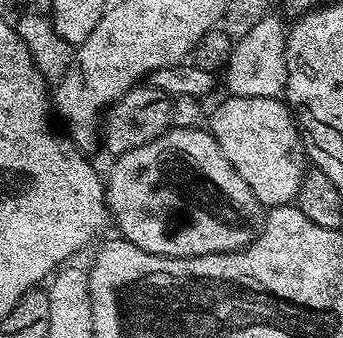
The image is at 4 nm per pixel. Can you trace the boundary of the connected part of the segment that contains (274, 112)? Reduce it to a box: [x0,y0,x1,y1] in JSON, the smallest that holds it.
[209,96,305,207]

